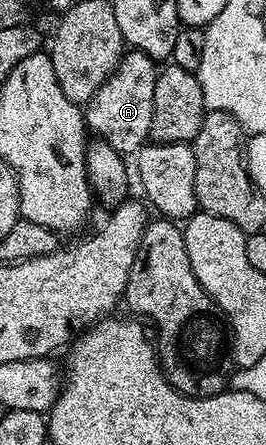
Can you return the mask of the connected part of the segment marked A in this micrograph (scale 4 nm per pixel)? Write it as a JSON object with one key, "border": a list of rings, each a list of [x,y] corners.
{"border":[[[133,48],[122,54],[121,62],[117,65],[113,75],[103,83],[99,92],[95,92],[95,96],[84,107],[83,113],[88,133],[106,142],[111,148],[115,148],[115,152],[119,152],[122,156],[136,155],[137,151],[150,141],[149,129],[155,104],[155,80],[158,73],[158,63],[148,58],[143,51]]]}

